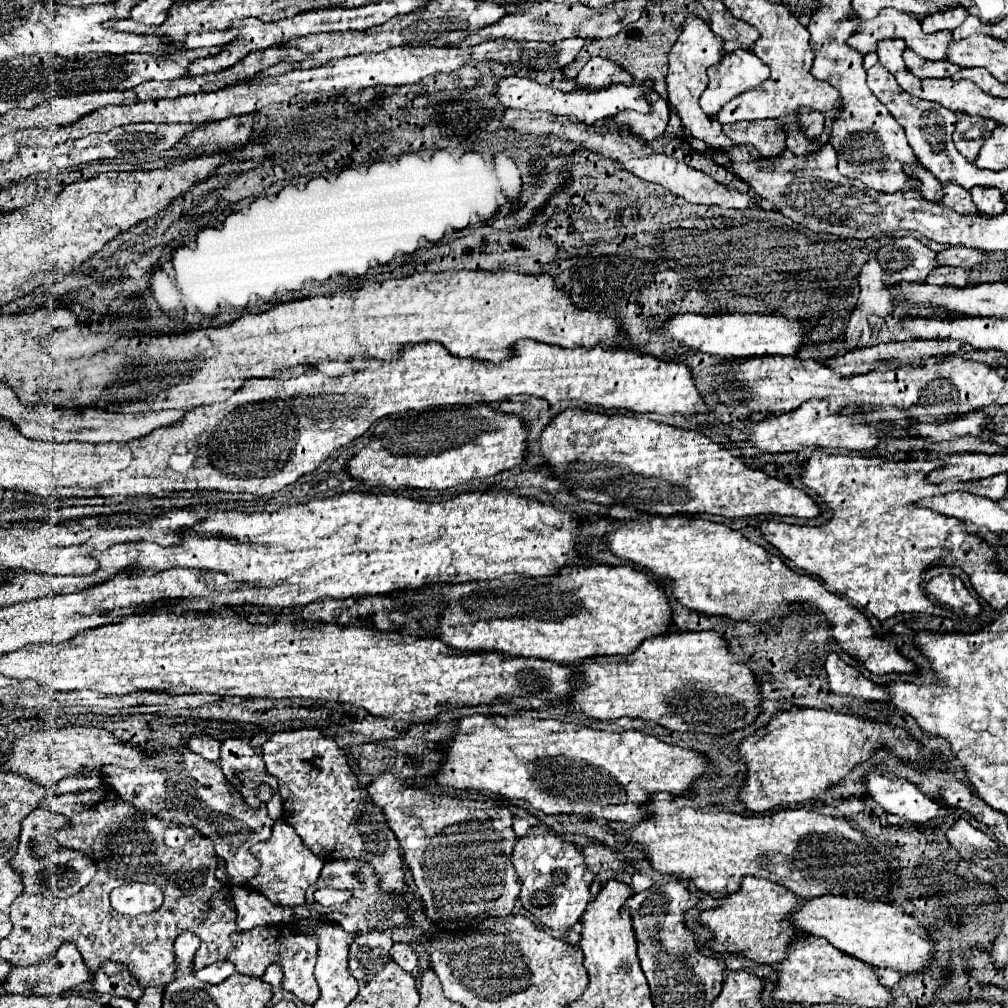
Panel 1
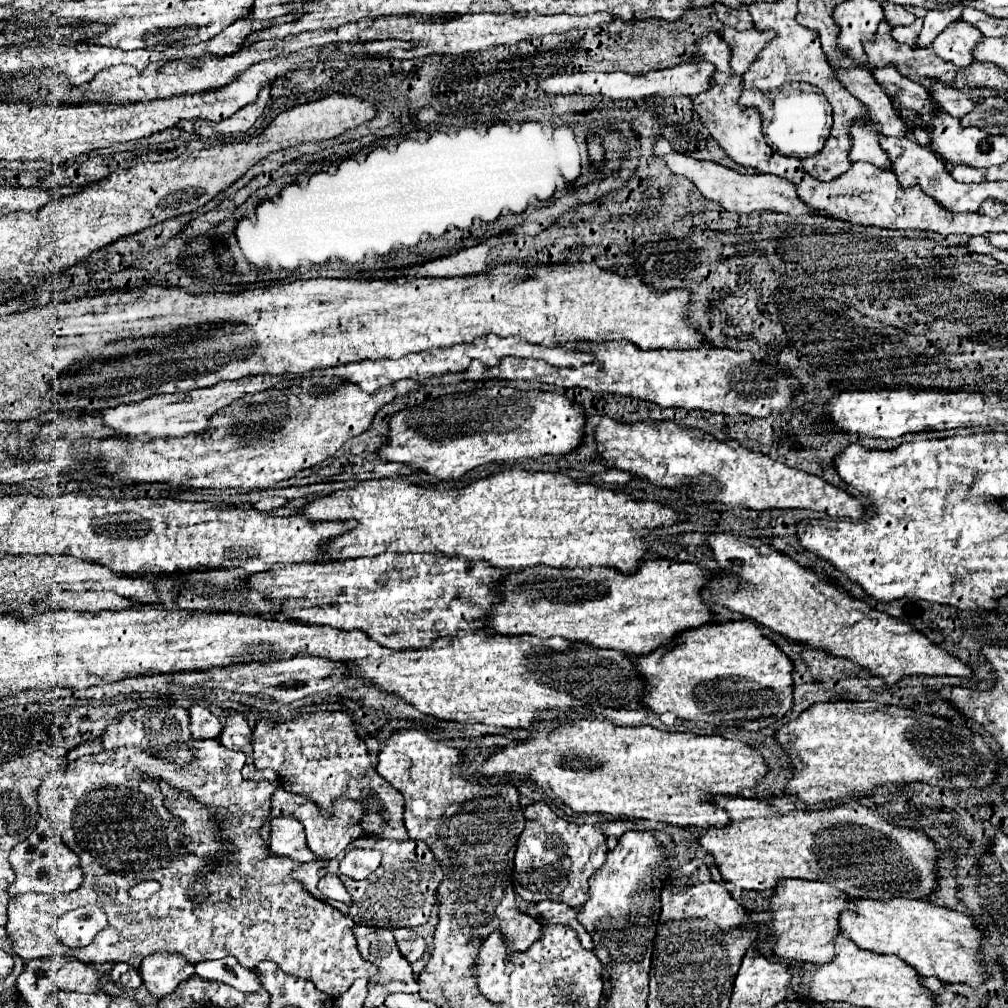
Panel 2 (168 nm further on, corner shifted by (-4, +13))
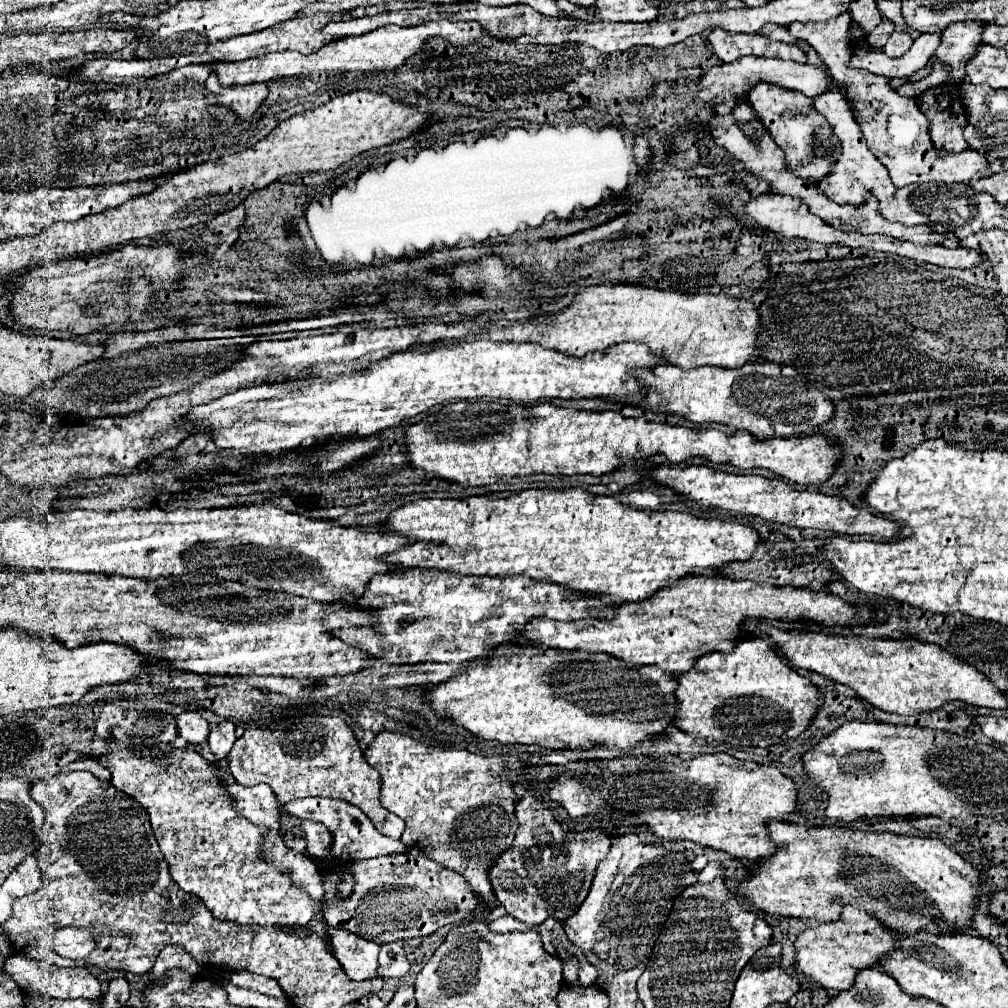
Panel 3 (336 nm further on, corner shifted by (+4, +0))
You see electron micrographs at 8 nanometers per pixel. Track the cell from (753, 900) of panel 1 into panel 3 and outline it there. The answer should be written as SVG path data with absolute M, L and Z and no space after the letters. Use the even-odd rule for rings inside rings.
M841 901L841 917L837 921L811 925L799 933L795 941L793 969L811 977L825 989L841 991L843 987L849 987L849 983L853 983L853 975L857 975L859 969L875 967L879 955L889 951L889 947L893 947L893 941L895 939L891 931L875 917L871 917L867 911L861 911L859 907L851 907Z

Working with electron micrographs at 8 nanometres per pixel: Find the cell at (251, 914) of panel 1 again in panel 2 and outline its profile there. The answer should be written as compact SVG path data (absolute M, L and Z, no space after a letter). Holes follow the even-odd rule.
M357 838L353 840L345 852L355 850L355 848L367 848L367 850L379 850L381 852L381 864L379 868L369 874L369 878L365 880L351 880L347 876L343 876L339 872L339 862L343 858L343 852L333 858L333 860L313 860L305 866L301 866L293 876L299 878L303 882L303 886L307 886L307 890L311 894L317 894L317 898L321 898L321 892L317 890L317 882L325 876L325 874L335 874L341 878L341 882L345 884L345 888L349 890L349 894L353 896L353 904L357 906L349 906L347 914L355 920L355 924L365 924L365 926L375 926L375 928L417 928L421 924L425 924L431 918L431 910L437 902L437 888L445 878L445 868L441 868L441 864L437 864L437 860L433 858L433 852L429 850L429 846L425 846L425 842L415 842L415 840L385 840L385 838Z

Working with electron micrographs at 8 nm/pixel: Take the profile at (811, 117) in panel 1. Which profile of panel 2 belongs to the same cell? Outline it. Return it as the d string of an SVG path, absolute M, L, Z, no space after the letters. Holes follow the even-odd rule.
M785 82L773 92L745 90L739 102L743 106L755 106L761 112L765 140L773 150L777 150L783 156L807 158L807 156L819 154L829 136L831 120L827 118L831 114L831 106L823 98L821 90L805 82Z

